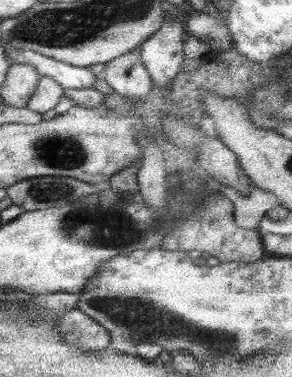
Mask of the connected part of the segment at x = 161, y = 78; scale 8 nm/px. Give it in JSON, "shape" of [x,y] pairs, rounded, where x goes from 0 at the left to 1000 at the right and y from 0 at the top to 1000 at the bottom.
{"shape":[[[572,42],[545,77],[479,119],[486,170],[538,231],[579,236],[589,210],[623,186],[620,167],[627,167],[634,151],[627,141],[627,88],[637,85],[620,61],[603,45]]]}

